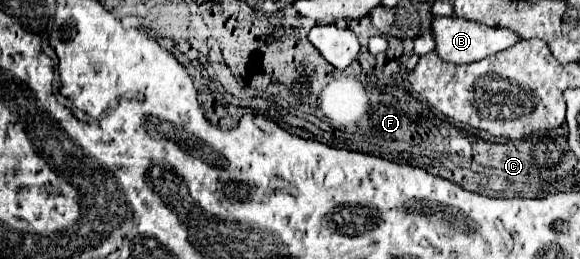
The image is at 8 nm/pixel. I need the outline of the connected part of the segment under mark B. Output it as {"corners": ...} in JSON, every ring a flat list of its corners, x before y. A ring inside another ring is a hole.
{"corners":[[433,16,431,23,431,33,437,43,437,55,445,61,451,63,473,63,473,61,481,61,493,53,505,51,509,47,513,47,515,43,519,43,519,35,509,31,509,29,501,29,501,27,487,27,483,23,475,23,475,21,467,21,461,17,437,17]]}

